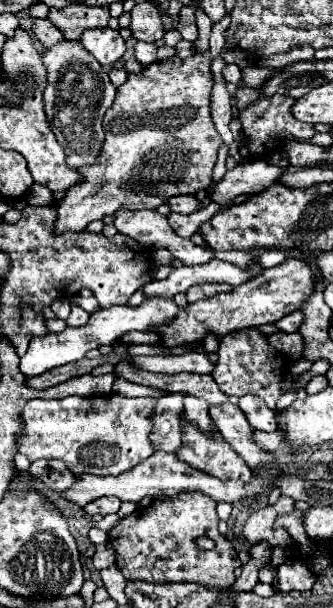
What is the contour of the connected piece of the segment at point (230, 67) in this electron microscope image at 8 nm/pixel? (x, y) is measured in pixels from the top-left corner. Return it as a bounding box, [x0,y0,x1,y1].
[223,64,241,86]

